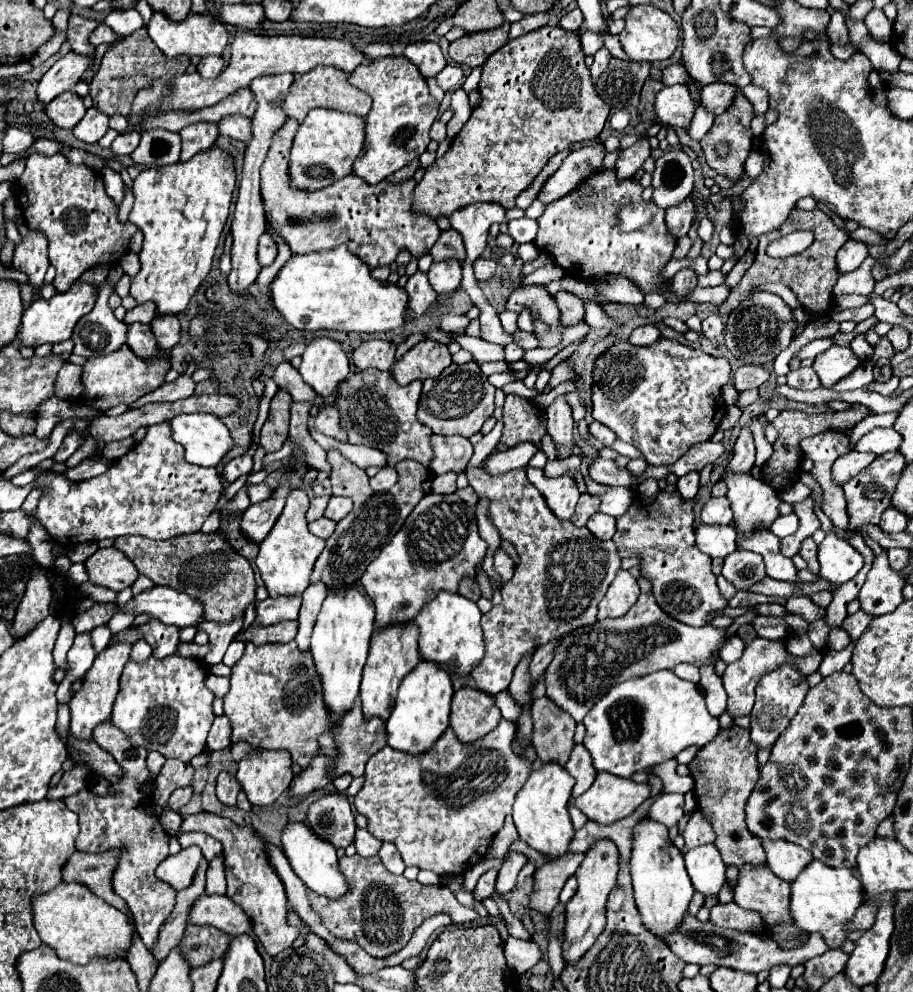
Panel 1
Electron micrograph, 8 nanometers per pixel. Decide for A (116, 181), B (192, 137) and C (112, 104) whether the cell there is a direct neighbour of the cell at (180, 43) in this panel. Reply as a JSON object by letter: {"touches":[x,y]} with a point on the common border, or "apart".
{"A":"apart","B":"apart","C":{"touches":[159,47]}}

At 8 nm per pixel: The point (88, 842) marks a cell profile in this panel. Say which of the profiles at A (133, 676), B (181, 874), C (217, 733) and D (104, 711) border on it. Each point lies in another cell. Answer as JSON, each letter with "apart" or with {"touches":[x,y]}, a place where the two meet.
{"A":{"touches":[129,739]},"B":{"touches":[162,879]},"C":"apart","D":{"touches":[96,727]}}

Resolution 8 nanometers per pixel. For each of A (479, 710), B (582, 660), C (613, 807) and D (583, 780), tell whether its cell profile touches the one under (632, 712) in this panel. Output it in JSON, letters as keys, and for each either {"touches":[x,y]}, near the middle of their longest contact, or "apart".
{"A":"apart","B":{"touches":[623,681]},"C":{"touches":[614,774]},"D":{"touches":[590,756]}}

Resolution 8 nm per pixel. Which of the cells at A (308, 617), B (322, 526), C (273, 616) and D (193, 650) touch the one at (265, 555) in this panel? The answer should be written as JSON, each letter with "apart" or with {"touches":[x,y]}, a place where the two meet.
{"A":{"touches":[305,589]},"B":{"touches":[315,534]},"C":{"touches":[285,595]},"D":"apart"}

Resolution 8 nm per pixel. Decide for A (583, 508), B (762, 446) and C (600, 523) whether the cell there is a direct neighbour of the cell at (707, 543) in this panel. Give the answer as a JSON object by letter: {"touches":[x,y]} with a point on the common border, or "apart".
{"A":"apart","B":"apart","C":"apart"}

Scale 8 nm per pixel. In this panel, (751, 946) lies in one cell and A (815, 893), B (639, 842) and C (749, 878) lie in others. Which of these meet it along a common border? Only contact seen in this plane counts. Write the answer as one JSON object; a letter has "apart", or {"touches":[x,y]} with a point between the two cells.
{"A":{"touches":[823,938]},"B":{"touches":[678,925]},"C":{"touches":[773,938]}}

